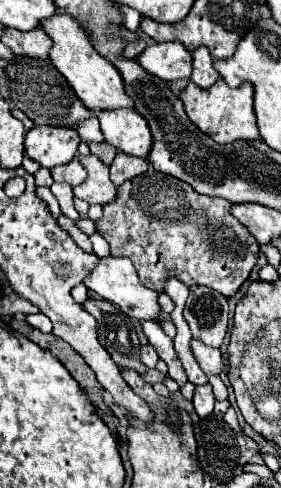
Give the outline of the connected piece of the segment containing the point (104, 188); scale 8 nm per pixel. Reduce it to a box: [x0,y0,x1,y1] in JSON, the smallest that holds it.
[74,154,116,204]

